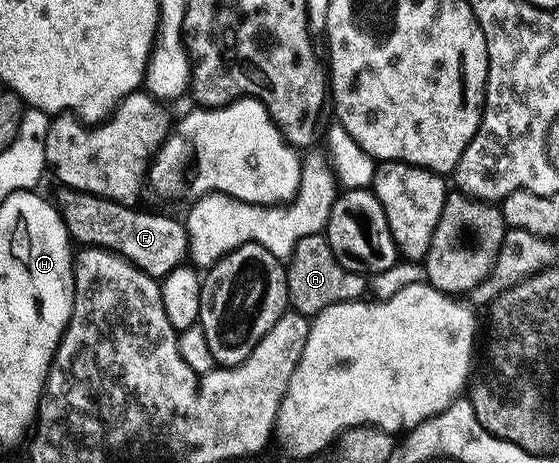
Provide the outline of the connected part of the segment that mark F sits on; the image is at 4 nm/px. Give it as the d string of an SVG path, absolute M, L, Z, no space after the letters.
M60 187L58 191L57 207L67 223L67 234L76 245L116 252L146 276L156 278L169 275L188 259L187 226L182 219L142 212L139 206L118 204L102 196L76 192L74 188Z

